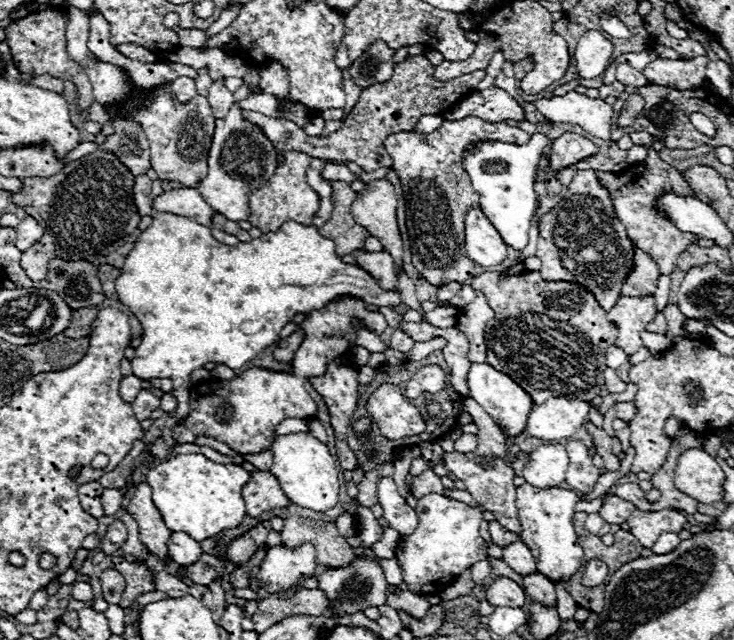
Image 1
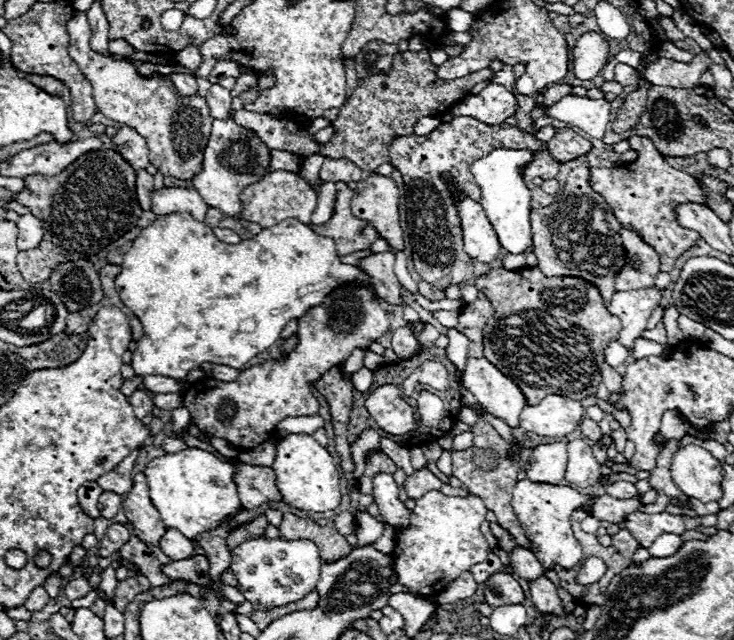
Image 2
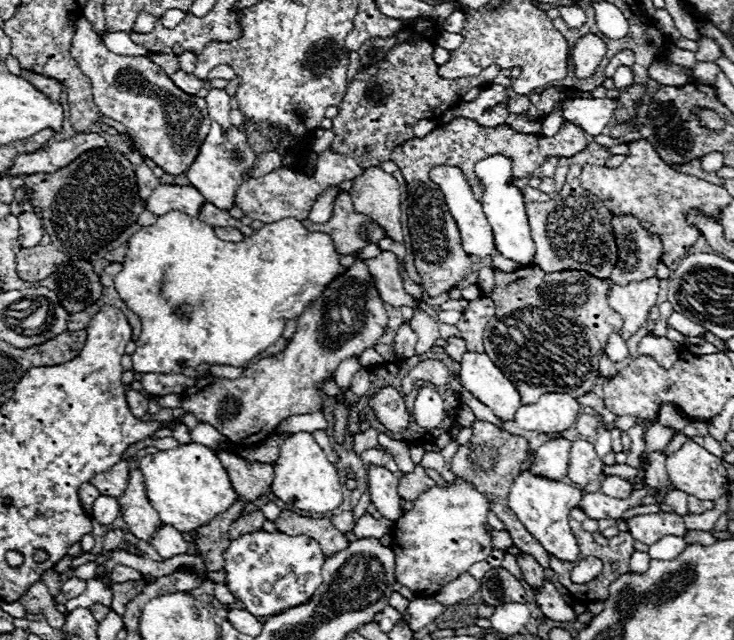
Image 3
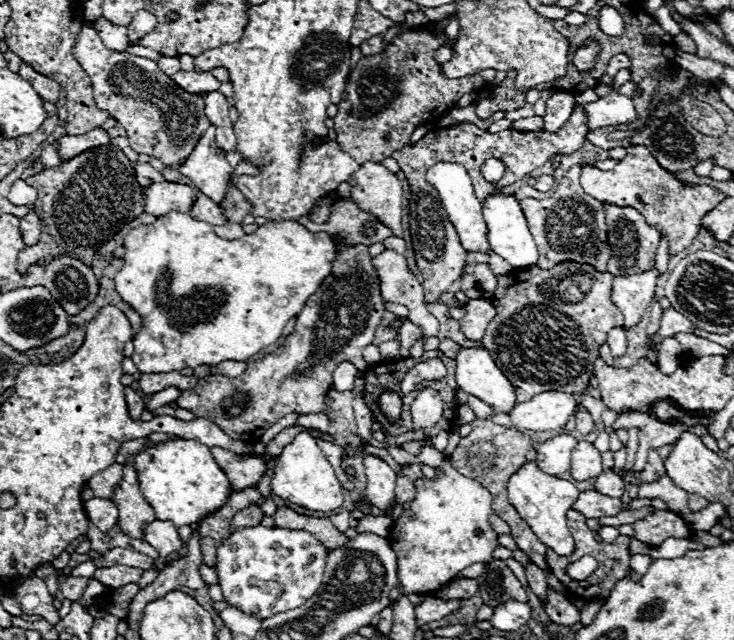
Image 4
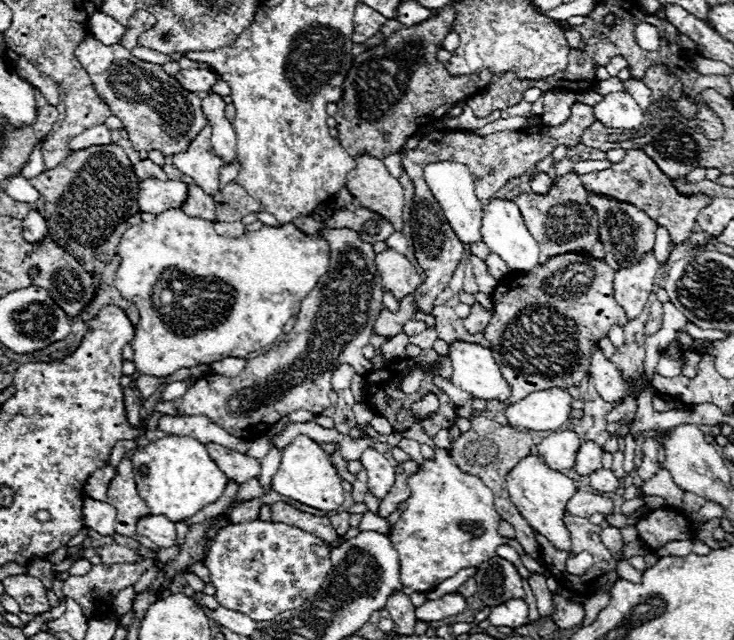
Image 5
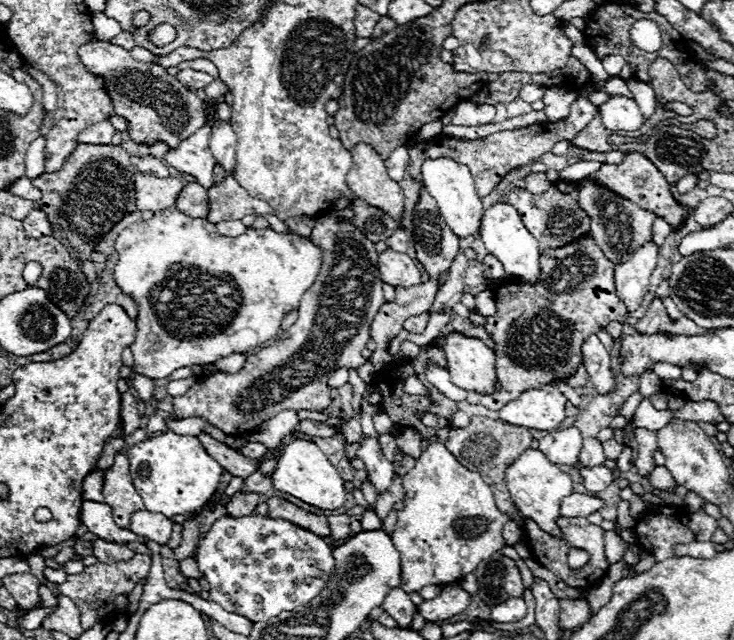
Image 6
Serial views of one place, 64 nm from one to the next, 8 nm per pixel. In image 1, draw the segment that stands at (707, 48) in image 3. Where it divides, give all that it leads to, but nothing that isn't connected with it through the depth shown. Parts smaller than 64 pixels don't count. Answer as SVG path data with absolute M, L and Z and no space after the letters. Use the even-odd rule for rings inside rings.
M698 56L692 60L673 60L658 57L644 68L644 76L658 86L670 86L678 90L700 88L704 82L708 58Z

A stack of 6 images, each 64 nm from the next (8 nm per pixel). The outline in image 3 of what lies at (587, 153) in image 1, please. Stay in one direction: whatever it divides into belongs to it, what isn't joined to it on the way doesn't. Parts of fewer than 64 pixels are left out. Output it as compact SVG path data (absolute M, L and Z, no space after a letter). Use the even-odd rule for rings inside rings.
M452 120L450 124L442 124L424 138L410 138L406 144L400 144L392 152L392 162L402 172L406 186L408 186L408 228L414 248L414 264L418 274L422 276L422 284L428 296L438 296L442 292L448 292L452 286L460 284L466 276L472 274L472 260L462 250L460 244L460 232L458 226L444 202L444 196L430 180L430 170L438 164L450 164L462 168L462 174L466 176L474 198L482 198L482 184L474 174L474 164L486 156L492 154L504 154L512 158L512 170L514 178L524 178L532 170L536 170L546 158L572 158L574 154L582 152L588 146L584 138L584 130L576 124L564 122L556 136L544 138L538 134L522 134L512 130L508 124L496 126L496 128L482 128L480 124L474 124L474 120Z

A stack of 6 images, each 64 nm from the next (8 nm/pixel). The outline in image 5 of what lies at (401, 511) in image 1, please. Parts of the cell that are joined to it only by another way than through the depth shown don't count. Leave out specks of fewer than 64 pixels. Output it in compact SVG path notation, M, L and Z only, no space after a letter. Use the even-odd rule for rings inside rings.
M366 448L360 456L364 470L368 472L368 492L378 500L384 500L394 484L394 468L390 462L376 450Z

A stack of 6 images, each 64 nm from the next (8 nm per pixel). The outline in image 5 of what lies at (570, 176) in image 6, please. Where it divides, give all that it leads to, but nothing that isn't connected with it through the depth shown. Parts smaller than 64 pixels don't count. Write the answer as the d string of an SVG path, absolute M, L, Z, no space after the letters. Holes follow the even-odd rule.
M584 160L584 162L576 162L574 170L578 174L588 174L588 172L594 172L594 170L606 170L610 166L612 164L608 160Z

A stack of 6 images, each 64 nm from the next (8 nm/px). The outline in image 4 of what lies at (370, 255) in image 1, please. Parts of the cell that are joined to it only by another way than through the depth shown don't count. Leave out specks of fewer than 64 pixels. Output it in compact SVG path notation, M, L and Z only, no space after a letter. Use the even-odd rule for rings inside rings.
M384 250L382 254L378 254L376 258L372 258L372 264L378 272L378 278L380 278L380 290L382 290L382 296L386 302L392 302L392 304L404 304L410 308L410 322L412 324L418 324L422 328L422 336L416 341L414 346L410 349L410 357L419 358L424 352L424 338L430 338L430 336L438 336L439 322L428 312L426 308L426 302L424 302L424 292L422 292L422 284L416 280L416 276L408 270L406 266L406 258L402 254L396 254L394 250Z

